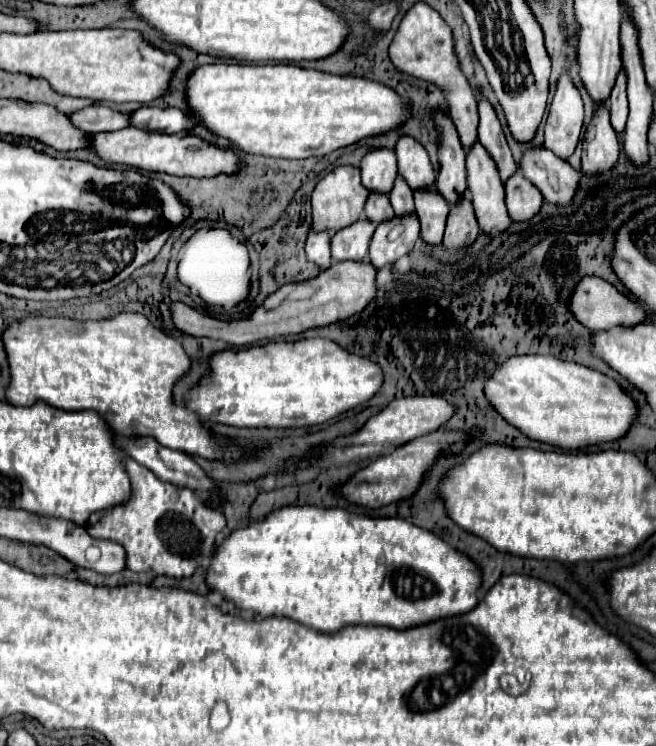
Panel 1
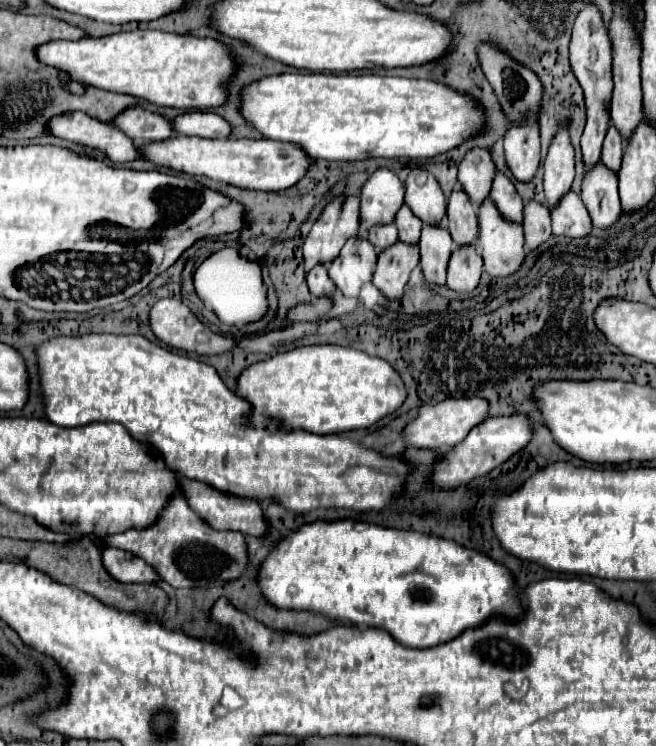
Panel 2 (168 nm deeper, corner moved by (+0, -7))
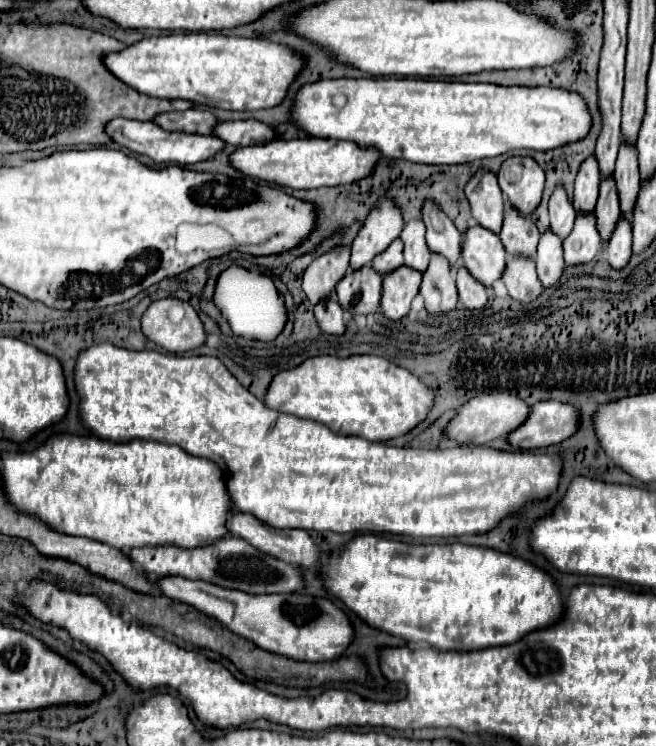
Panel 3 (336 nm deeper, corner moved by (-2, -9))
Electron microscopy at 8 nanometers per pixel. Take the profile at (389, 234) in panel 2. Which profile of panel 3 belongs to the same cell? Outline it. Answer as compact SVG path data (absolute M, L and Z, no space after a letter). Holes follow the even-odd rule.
M399 238L393 240L391 246L383 254L379 254L379 258L373 258L373 262L371 262L371 268L375 272L379 272L381 276L397 270L399 266L405 266L405 260L403 260L403 242Z

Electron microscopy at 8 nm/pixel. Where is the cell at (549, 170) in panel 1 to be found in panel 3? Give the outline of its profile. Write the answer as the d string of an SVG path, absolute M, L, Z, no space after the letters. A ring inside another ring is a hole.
M589 214L587 218L577 216L573 232L563 242L563 250L565 250L565 262L569 266L587 264L595 260L595 256L601 250L599 234L595 230L595 214Z

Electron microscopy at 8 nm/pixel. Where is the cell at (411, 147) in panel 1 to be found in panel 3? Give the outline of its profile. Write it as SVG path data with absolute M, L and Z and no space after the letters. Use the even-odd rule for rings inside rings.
M427 206L427 210L423 210L423 222L427 226L427 244L431 252L441 254L447 258L449 266L455 268L461 260L461 232L447 216L443 216L441 210L435 210L435 206Z

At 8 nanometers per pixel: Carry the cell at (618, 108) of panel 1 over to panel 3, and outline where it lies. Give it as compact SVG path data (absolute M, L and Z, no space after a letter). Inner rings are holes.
M607 178L607 182L601 182L599 190L599 200L595 206L595 216L597 216L597 230L601 236L603 246L609 242L617 220L619 220L619 200L617 200L617 190L615 190L615 180Z

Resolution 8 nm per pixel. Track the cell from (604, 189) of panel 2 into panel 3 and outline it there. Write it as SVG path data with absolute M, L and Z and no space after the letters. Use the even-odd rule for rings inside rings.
M619 218L619 226L607 242L607 250L603 250L603 260L611 264L615 270L623 270L631 258L631 226L627 220Z

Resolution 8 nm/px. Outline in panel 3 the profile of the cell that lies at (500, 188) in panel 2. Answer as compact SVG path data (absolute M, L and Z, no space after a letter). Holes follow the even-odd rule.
M507 208L503 230L499 234L505 252L515 258L535 258L537 254L537 242L539 242L539 230L531 222L531 218L519 218L515 210Z

